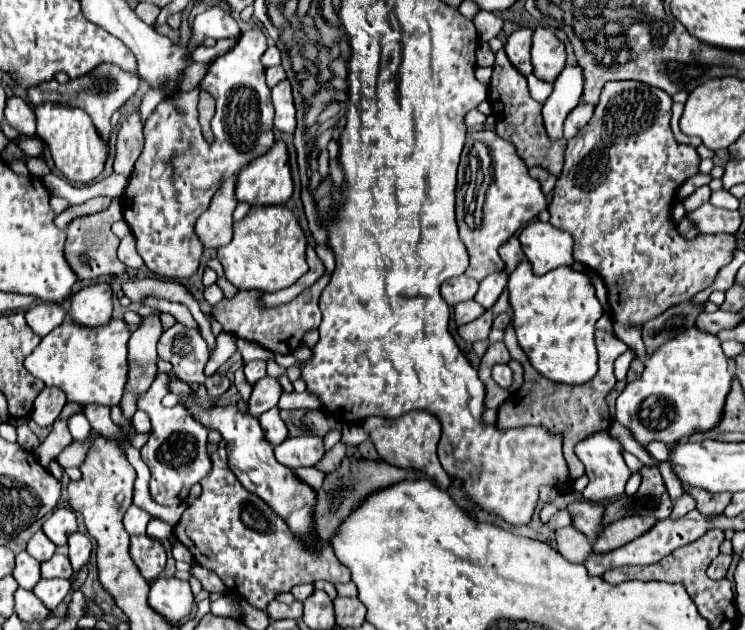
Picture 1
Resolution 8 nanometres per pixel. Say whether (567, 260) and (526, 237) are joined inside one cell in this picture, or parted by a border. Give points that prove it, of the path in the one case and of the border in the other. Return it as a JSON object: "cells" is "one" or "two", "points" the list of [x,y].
{"cells":"one","points":[[547,247]]}

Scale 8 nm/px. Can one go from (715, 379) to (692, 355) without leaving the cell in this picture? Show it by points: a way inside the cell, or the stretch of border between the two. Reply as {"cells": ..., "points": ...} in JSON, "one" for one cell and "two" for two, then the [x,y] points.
{"cells":"one","points":[[711,361]]}

